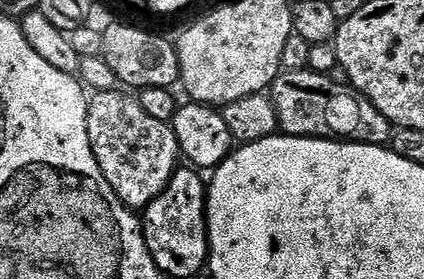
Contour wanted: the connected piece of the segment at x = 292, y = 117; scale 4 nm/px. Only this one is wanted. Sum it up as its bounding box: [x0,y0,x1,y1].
[269,67,393,146]

